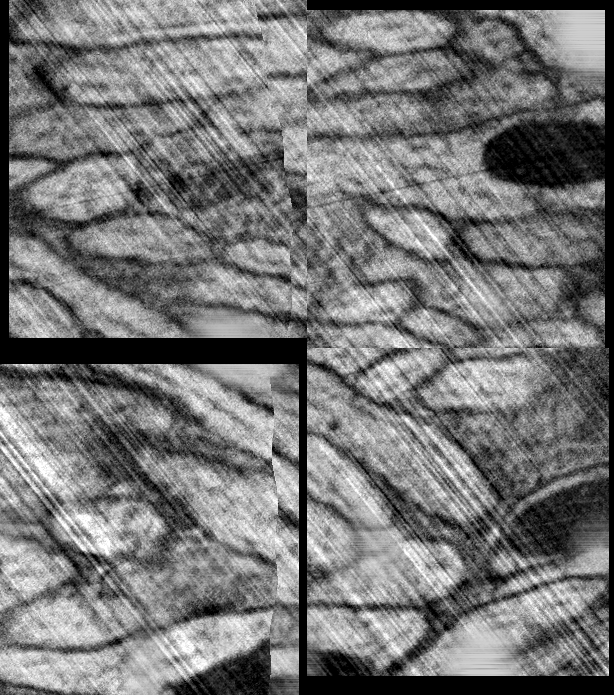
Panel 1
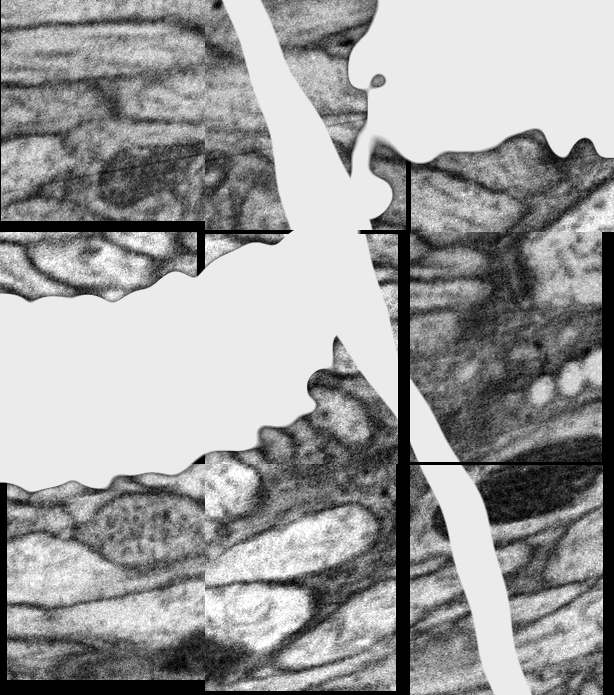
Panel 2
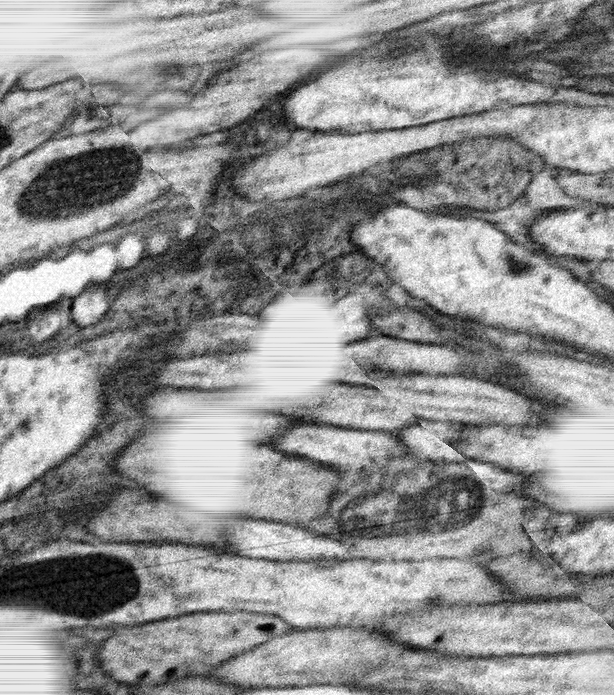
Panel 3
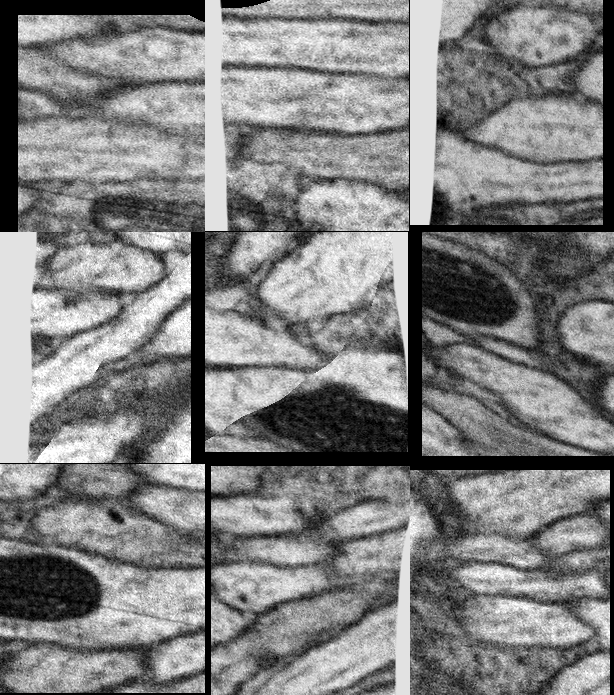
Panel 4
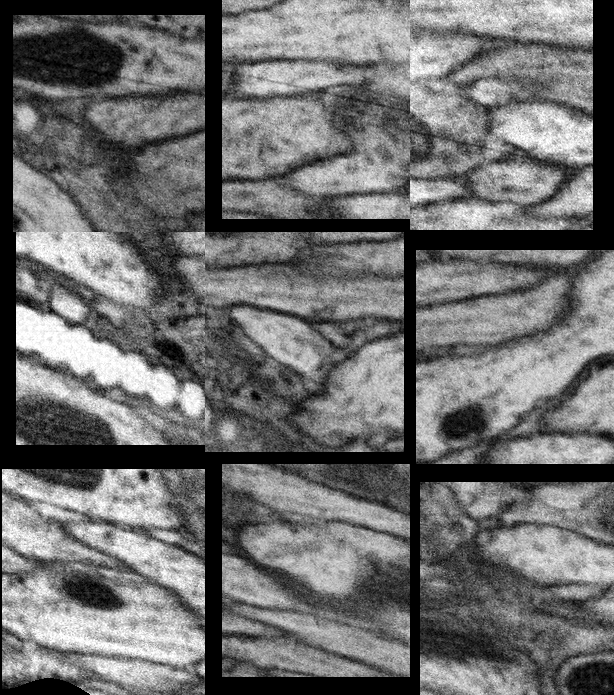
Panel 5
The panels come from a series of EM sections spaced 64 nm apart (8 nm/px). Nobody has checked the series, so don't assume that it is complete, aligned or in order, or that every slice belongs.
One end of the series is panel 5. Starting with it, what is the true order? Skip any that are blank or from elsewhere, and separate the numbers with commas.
5, 3, 2, 4, 1

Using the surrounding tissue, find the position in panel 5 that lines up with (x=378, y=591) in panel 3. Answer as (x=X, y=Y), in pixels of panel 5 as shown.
(x=369, y=36)

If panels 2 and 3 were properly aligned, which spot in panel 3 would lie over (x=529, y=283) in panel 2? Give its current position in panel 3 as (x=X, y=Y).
(x=78, y=382)

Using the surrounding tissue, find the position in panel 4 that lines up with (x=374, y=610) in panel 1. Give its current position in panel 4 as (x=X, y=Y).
(x=214, y=369)

